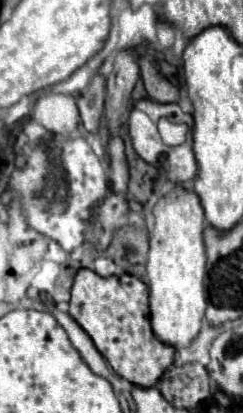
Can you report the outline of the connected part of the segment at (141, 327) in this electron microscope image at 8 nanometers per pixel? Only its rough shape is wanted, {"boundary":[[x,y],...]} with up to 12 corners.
{"boundary":[[76,273],[70,315],[110,367],[152,387],[174,347],[132,275]]}

